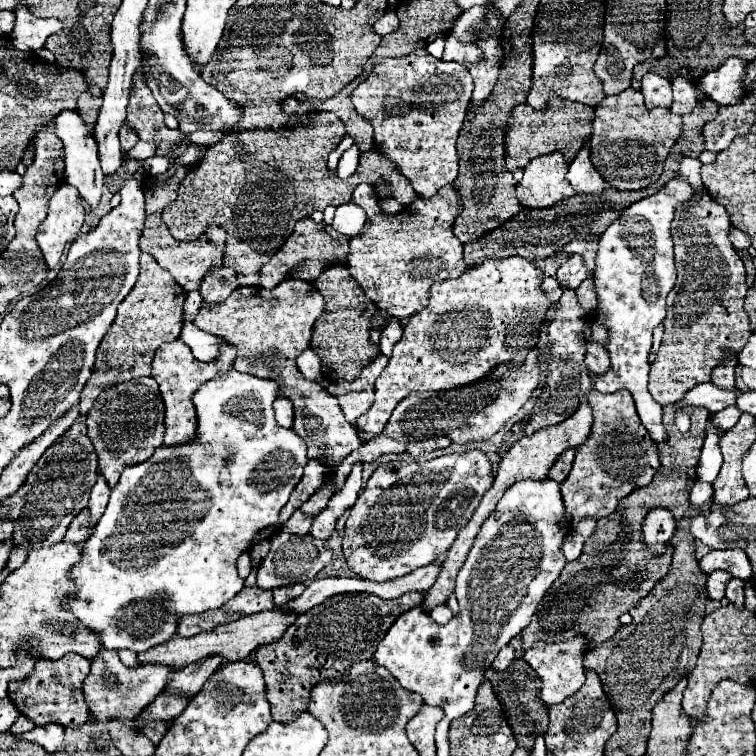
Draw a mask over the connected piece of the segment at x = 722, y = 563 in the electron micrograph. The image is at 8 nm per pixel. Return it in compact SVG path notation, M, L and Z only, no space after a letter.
M730 548L730 550L712 550L706 556L698 560L700 570L704 574L710 574L714 570L726 570L734 578L742 580L752 580L752 566L748 556L740 548Z

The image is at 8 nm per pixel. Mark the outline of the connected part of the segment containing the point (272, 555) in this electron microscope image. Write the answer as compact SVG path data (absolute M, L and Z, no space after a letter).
M276 532L276 536L272 536L272 548L266 554L266 558L260 562L258 568L258 586L272 590L276 586L286 586L286 584L296 584L296 582L308 582L314 580L316 574L330 564L332 560L332 548L328 544L328 540L320 540L314 538L312 534L290 534L290 532Z

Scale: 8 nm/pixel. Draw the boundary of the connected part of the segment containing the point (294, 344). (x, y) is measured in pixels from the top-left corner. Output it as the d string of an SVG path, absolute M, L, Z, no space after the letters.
M290 278L290 280L282 280L272 290L266 290L262 286L240 286L222 304L216 304L216 306L202 304L198 316L194 318L194 324L198 328L202 328L204 332L222 336L224 340L232 342L238 348L238 356L234 360L234 368L236 370L250 372L250 374L260 376L260 378L272 378L272 380L276 380L280 384L280 396L286 396L286 398L292 400L292 404L294 404L294 430L308 444L308 458L324 464L326 468L330 468L324 484L314 492L312 498L308 498L300 506L300 510L306 512L306 514L318 514L320 510L326 508L330 496L334 494L332 492L332 480L336 476L338 464L348 456L348 452L354 452L362 444L360 438L358 438L356 428L350 422L346 422L344 414L340 412L340 406L336 404L336 398L330 392L326 392L326 388L322 388L318 382L306 380L298 372L298 368L296 368L296 358L300 356L300 352L304 352L304 348L310 346L312 326L314 326L316 318L322 314L322 310L324 310L324 300L322 300L320 292L316 290L316 286L312 282L304 282L304 280Z

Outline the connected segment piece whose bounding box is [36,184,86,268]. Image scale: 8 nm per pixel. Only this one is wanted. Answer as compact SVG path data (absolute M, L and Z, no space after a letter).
M62 184L48 202L48 216L38 226L36 242L44 254L48 268L54 268L64 252L64 246L76 240L86 216L86 206L70 184Z

